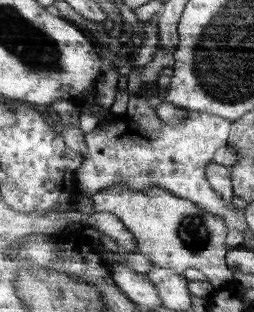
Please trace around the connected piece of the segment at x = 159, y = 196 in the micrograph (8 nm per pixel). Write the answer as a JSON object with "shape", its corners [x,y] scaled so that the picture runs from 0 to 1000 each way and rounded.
{"shape":[[[457,590],[394,622],[354,628],[386,679],[457,686],[543,769],[543,808],[575,821],[614,859],[685,859],[724,878],[740,859],[780,859],[835,904],[850,929],[913,910],[921,865],[898,853],[898,750],[913,744],[882,699],[803,673],[772,647],[740,647],[598,596],[575,609],[520,609],[504,590]]]}

